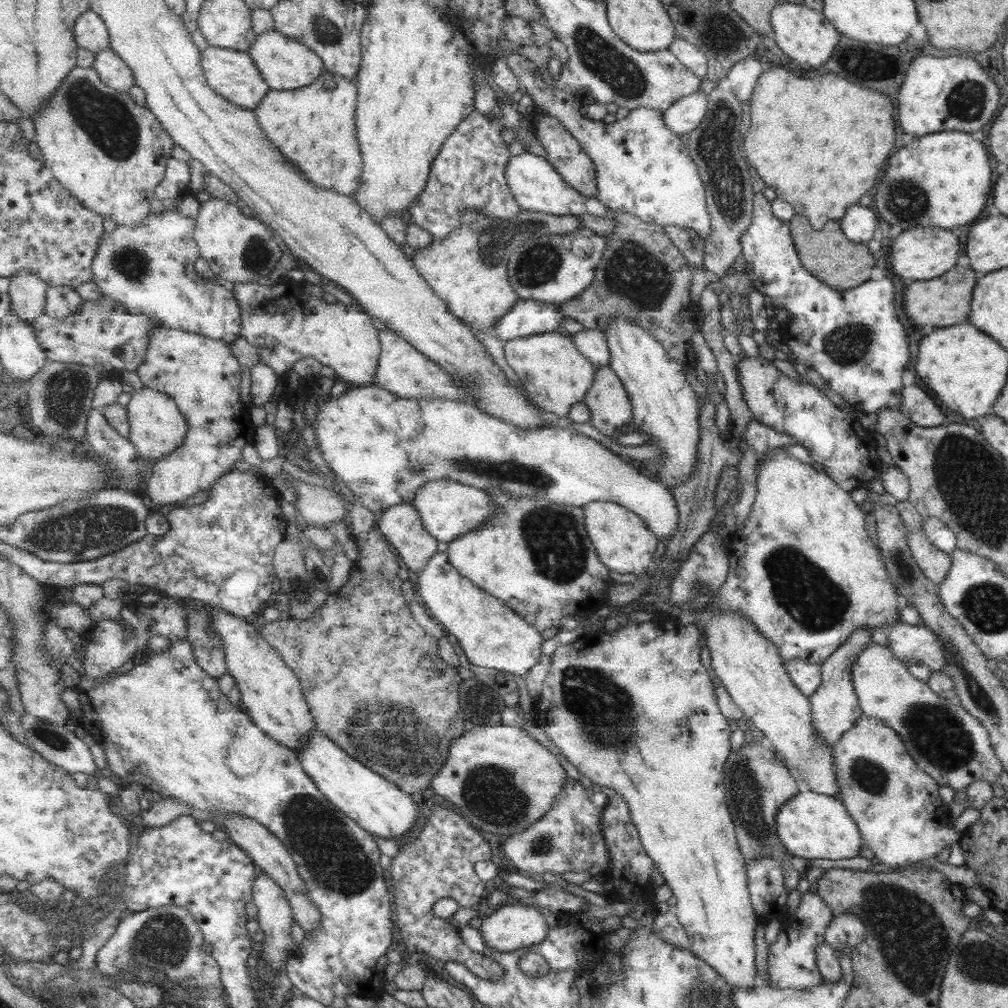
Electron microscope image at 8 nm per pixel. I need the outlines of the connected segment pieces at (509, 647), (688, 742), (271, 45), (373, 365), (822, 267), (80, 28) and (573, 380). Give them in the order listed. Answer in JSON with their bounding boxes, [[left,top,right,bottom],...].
[[417,552,544,678],[535,620,756,989],[250,29,328,91],[233,277,383,387],[789,213,876,291],[75,11,112,52],[504,332,598,418]]

